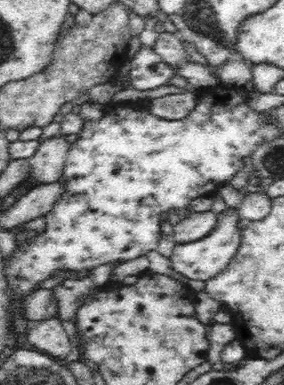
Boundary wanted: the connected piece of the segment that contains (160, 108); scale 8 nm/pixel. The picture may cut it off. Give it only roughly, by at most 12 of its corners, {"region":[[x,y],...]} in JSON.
{"region":[[195,89],[149,100],[148,110],[167,119],[185,118],[198,105]]}

